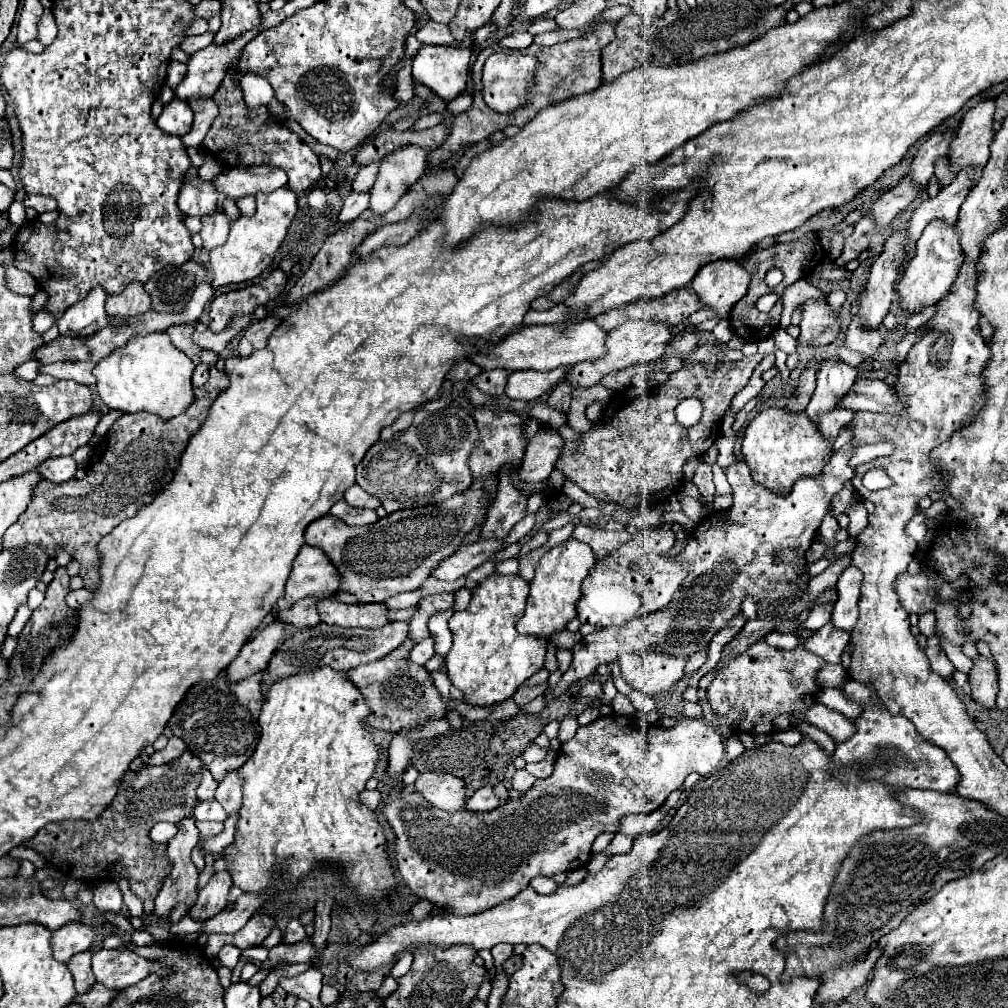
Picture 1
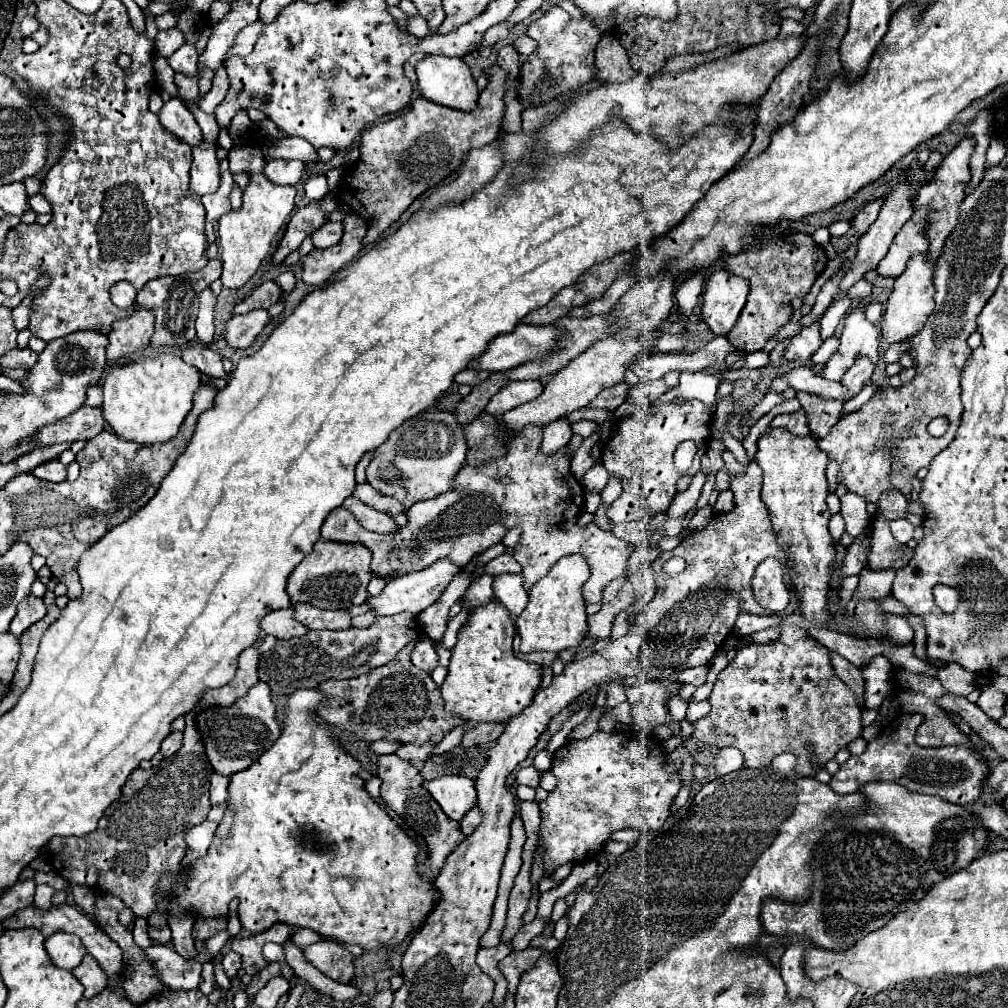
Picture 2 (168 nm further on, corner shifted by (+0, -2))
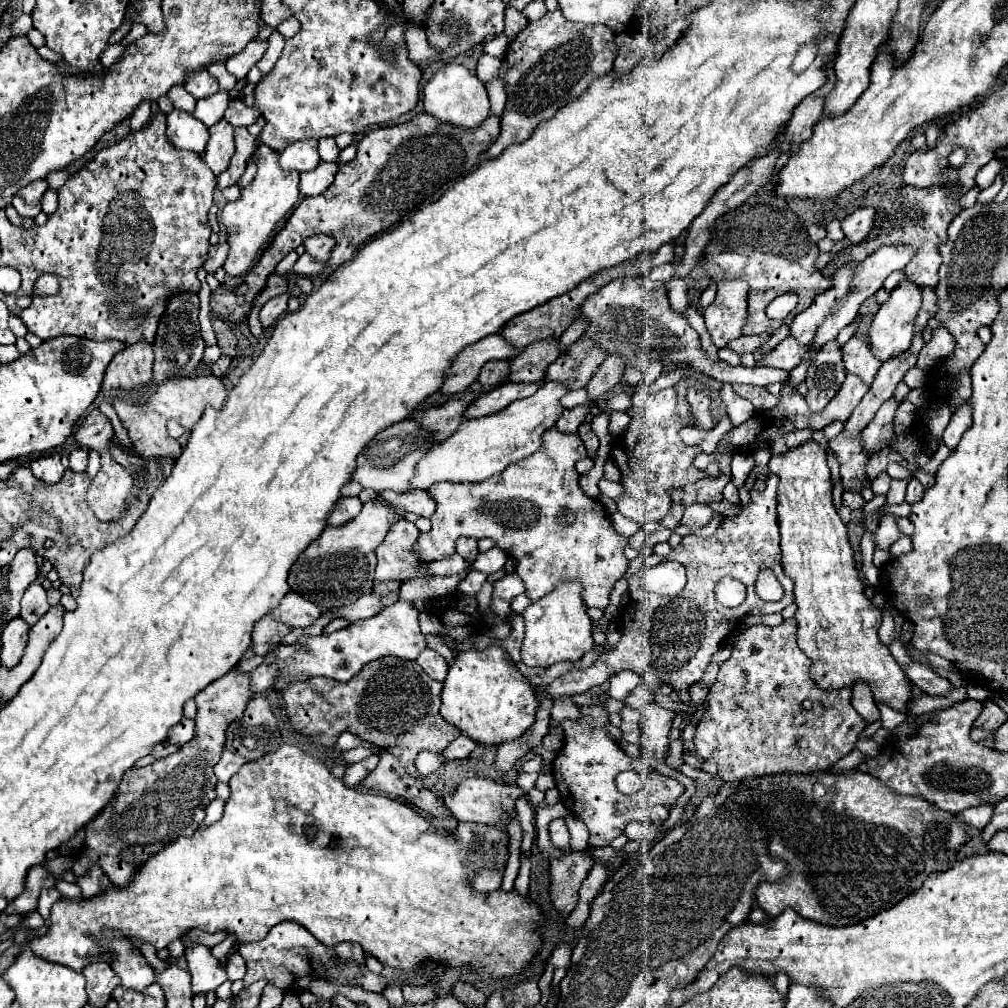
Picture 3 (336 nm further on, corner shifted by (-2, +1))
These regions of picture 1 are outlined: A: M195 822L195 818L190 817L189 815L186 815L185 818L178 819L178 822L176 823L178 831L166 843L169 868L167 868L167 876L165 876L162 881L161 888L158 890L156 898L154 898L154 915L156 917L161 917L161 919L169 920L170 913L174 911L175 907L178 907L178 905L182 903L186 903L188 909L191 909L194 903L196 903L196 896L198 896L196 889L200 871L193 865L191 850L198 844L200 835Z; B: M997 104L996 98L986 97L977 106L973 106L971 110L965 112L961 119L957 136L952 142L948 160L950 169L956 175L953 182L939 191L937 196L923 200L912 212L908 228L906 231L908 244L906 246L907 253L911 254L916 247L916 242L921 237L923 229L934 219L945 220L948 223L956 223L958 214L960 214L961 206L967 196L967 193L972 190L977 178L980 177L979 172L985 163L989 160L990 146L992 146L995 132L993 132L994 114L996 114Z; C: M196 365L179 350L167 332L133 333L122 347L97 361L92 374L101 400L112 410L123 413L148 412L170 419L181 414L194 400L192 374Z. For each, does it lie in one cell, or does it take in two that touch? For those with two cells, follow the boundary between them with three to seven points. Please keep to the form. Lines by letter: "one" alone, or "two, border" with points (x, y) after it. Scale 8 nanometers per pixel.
A: one
B: two, border (955, 174), (963, 167), (973, 166), (977, 170), (975, 173), (977, 177)
C: one

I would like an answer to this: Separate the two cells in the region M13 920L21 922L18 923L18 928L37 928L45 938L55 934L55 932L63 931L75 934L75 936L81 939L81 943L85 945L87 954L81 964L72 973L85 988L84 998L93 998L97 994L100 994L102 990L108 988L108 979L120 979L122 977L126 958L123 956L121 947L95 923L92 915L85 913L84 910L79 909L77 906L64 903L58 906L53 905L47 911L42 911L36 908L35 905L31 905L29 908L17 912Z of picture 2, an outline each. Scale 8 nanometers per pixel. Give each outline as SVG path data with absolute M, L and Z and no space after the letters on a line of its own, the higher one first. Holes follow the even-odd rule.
M64 903L58 906L53 905L47 911L42 911L36 908L35 905L31 905L29 908L17 912L13 920L19 920L19 922L21 922L18 923L18 928L37 928L45 938L48 938L58 931L75 934L75 936L81 939L81 943L85 945L87 953L89 953L89 955L99 963L103 971L105 971L105 975L108 976L108 979L120 979L122 977L122 970L124 970L126 958L123 956L121 947L95 923L92 915L85 913L84 910L79 909L77 906Z
M89 953L85 955L81 964L72 973L85 988L84 998L93 998L108 988L108 976Z

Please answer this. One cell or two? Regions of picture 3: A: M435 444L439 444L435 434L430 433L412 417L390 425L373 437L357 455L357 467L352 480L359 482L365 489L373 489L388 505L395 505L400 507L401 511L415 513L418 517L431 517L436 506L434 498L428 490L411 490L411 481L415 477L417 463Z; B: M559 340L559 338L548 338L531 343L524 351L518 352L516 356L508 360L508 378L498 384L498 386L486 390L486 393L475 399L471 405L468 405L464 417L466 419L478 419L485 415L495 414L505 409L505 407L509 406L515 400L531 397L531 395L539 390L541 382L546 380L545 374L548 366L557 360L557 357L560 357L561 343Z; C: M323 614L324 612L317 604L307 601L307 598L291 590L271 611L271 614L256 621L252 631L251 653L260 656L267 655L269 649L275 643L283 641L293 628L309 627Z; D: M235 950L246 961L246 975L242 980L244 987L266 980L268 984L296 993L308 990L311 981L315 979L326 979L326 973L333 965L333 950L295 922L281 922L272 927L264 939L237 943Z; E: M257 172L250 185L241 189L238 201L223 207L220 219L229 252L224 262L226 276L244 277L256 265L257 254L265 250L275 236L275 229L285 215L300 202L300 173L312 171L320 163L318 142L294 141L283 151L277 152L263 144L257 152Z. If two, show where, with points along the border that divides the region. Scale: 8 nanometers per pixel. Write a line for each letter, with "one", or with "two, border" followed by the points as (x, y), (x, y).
A: two, border (410, 490), (398, 492), (392, 489), (383, 489), (378, 494)
B: two, border (505, 380), (512, 382), (536, 382), (539, 384)
C: two, border (269, 614), (280, 622), (293, 627)
D: one
E: two, border (279, 152), (277, 155), (278, 166), (285, 171), (296, 170), (299, 173)

